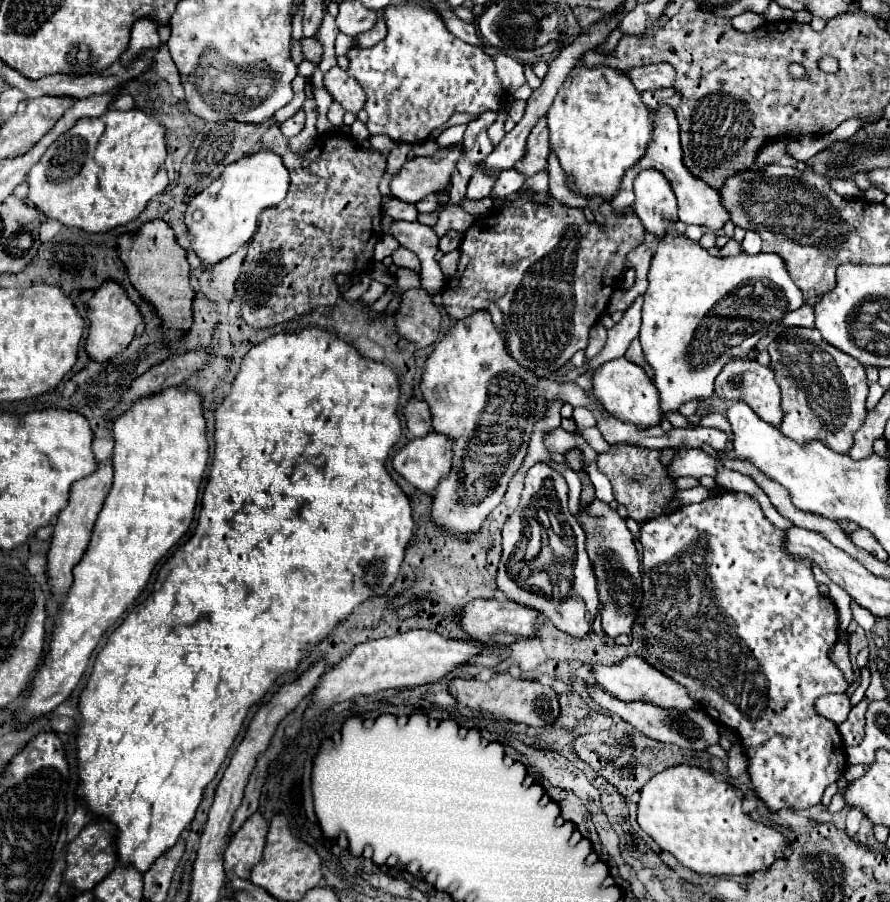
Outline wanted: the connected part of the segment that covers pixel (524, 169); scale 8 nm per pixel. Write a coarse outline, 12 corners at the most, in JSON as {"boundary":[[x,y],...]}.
{"boundary":[[546,117],[528,135],[516,171],[532,177],[546,169],[550,143]]}

